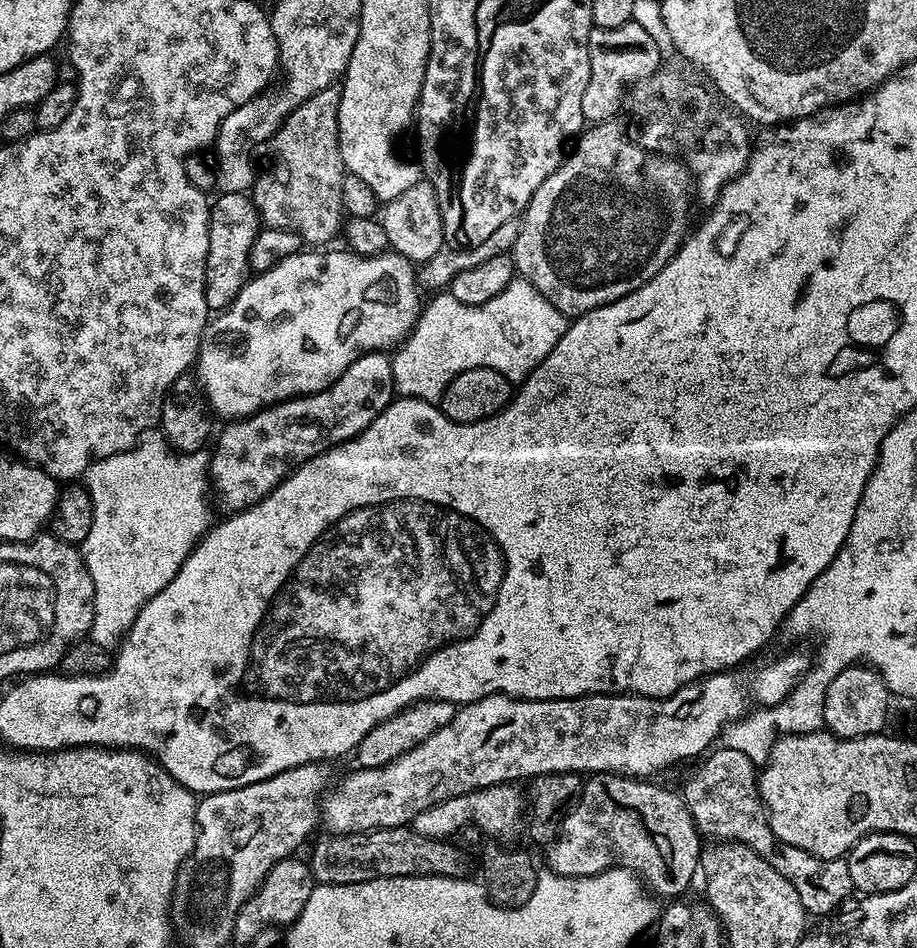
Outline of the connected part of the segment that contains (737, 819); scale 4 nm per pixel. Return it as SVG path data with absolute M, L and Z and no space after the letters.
M720 746L709 751L700 762L700 769L682 788L682 795L688 813L705 837L712 836L708 838L753 848L760 857L770 862L770 866L774 866L774 870L778 870L778 874L782 874L782 878L786 878L786 882L790 882L790 886L794 886L794 890L798 890L798 898L802 898L805 913L812 915L813 912L819 918L827 917L845 903L843 900L848 895L853 895L847 859L823 860L776 839L768 824L764 801L760 799L757 765L746 758L742 750Z

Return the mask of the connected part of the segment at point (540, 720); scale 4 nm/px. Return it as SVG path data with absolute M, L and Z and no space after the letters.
M717 674L705 676L695 680L693 684L687 684L685 688L679 688L672 696L657 698L654 696L638 696L635 694L597 694L595 696L571 696L569 700L522 700L515 696L497 694L487 696L481 700L475 700L473 704L457 707L454 718L442 730L430 734L418 746L414 746L409 752L404 752L398 759L392 760L381 768L357 767L341 784L329 787L323 793L318 804L318 820L325 824L329 833L344 836L347 832L372 832L375 828L399 828L411 825L416 815L421 814L432 804L454 798L456 795L466 794L470 791L478 791L480 788L492 787L495 784L511 784L513 782L531 781L538 776L548 776L552 772L575 772L577 774L595 774L597 772L615 772L633 778L652 778L655 772L676 764L679 760L688 760L691 756L699 757L707 753L717 743L718 737L724 729L741 715L744 700L740 697L740 688L731 680L731 675Z

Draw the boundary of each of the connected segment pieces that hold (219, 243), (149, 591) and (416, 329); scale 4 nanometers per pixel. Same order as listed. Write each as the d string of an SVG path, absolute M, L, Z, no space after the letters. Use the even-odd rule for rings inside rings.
M226 192L217 195L208 214L208 233L210 246L206 254L206 274L204 275L204 293L209 309L229 308L238 298L250 279L250 246L260 233L262 221L251 195L242 192Z
M149 430L136 441L134 448L129 448L128 451L119 452L113 456L107 456L104 460L93 460L87 472L84 473L82 480L87 487L94 506L94 518L90 522L90 534L86 534L82 545L84 565L94 582L94 618L92 619L90 639L97 643L98 646L112 650L123 641L124 637L134 626L142 606L146 606L146 602L150 602L150 598L154 598L154 594L158 594L158 590L162 590L171 582L174 574L178 574L182 562L186 562L188 555L196 549L196 545L200 543L200 539L208 531L210 521L208 521L208 506L204 502L204 488L206 492L210 484L210 456L204 450L199 452L178 452L169 444L168 439L164 437L163 431Z
M514 278L490 302L482 302L478 306L466 306L466 302L458 302L451 291L440 290L432 301L423 305L420 316L416 320L408 339L395 349L392 361L392 377L396 387L395 395L409 400L439 401L444 395L446 386L458 374L475 368L489 368L500 372L513 386L519 385L530 372L539 366L558 346L558 338L566 334L570 323L569 317L562 315L554 305L544 297L532 283L523 278Z

